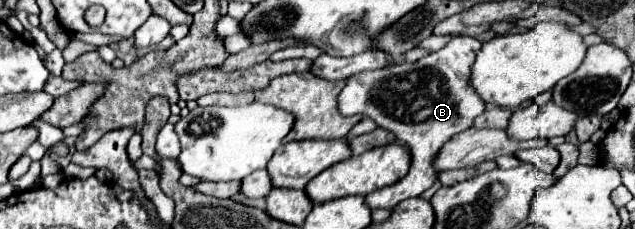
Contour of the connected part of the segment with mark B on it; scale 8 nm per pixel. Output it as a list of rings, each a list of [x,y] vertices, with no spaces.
[[[453,37],[443,49],[433,51],[415,63],[355,73],[355,77],[345,79],[345,87],[337,97],[339,113],[345,117],[361,115],[373,119],[377,127],[395,133],[395,137],[405,143],[413,155],[411,169],[401,181],[365,197],[369,209],[393,209],[403,199],[419,197],[425,189],[429,189],[437,179],[431,161],[441,145],[455,133],[469,129],[473,119],[485,111],[485,103],[469,85],[469,69],[479,47],[481,41],[475,37]]]

